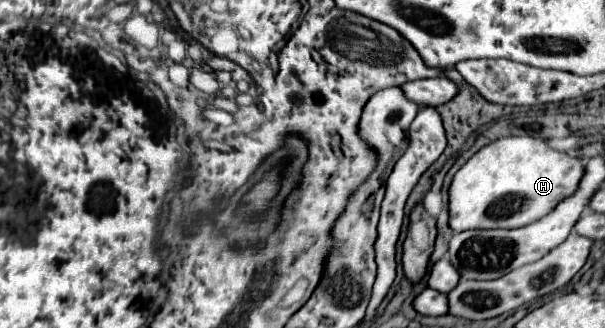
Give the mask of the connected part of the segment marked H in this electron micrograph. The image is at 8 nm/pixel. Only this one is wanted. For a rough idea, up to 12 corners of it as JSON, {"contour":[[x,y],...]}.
{"contour":[[502,137],[454,175],[454,231],[524,227],[584,167],[548,141]]}

